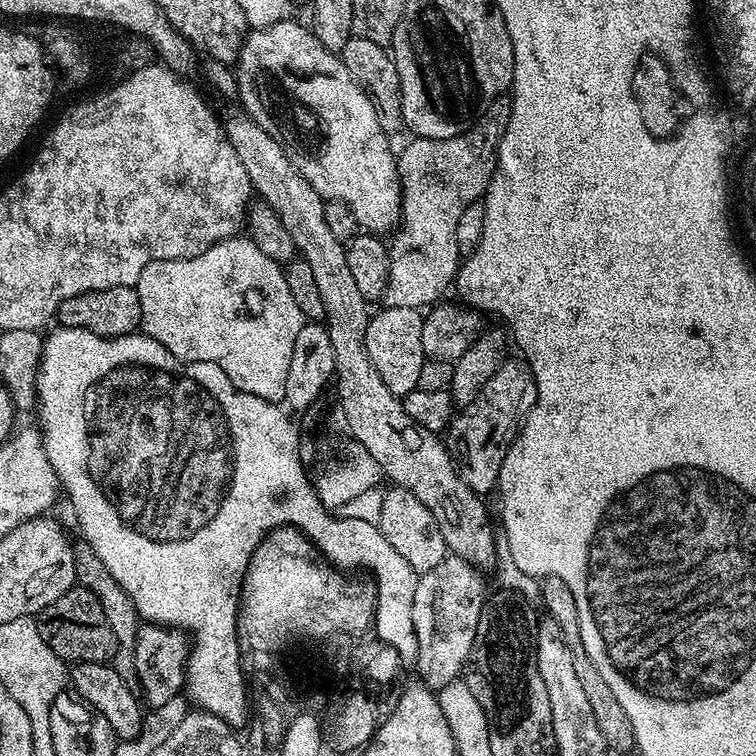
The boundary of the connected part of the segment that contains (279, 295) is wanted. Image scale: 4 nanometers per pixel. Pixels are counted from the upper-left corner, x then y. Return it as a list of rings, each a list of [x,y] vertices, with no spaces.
[[[237,234],[230,240],[218,242],[214,246],[210,246],[210,250],[206,250],[194,258],[186,258],[185,260],[155,260],[150,262],[142,270],[142,274],[134,287],[138,294],[138,302],[142,302],[140,328],[144,335],[162,342],[162,346],[166,346],[166,350],[170,350],[170,354],[174,354],[174,358],[184,361],[185,364],[190,362],[214,362],[216,369],[225,372],[226,378],[230,382],[236,383],[238,390],[242,390],[246,394],[254,394],[263,400],[275,401],[282,396],[283,387],[286,386],[287,370],[290,369],[290,358],[294,349],[294,340],[306,321],[302,310],[298,310],[298,302],[294,302],[294,294],[290,294],[288,277],[281,261],[271,260],[268,257],[268,253],[260,249],[247,235]]]

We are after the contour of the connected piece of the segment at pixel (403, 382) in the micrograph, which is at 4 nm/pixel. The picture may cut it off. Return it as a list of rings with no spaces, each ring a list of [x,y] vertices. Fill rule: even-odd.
[[[384,306],[381,309],[366,326],[366,354],[370,354],[370,362],[374,370],[378,370],[378,378],[386,382],[386,390],[402,398],[418,388],[418,378],[426,359],[422,350],[424,316],[421,309],[406,306]]]

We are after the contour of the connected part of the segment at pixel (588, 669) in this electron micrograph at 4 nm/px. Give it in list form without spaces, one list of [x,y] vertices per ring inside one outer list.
[[[553,576],[543,577],[539,584],[540,600],[544,603],[545,610],[548,611],[545,613],[551,619],[563,624],[564,641],[570,646],[570,654],[574,654],[574,668],[578,670],[578,678],[582,681],[582,690],[586,690],[586,698],[590,701],[590,710],[594,710],[594,722],[598,722],[598,730],[602,730],[602,738],[606,738],[609,749],[613,753],[628,751],[631,753],[636,747],[636,739],[634,730],[630,726],[630,718],[626,718],[626,710],[622,710],[622,706],[618,706],[618,698],[614,698],[610,686],[606,686],[602,674],[598,674],[594,662],[590,662],[590,658],[584,653],[584,647],[580,644],[580,625],[576,622],[578,602],[574,602],[574,594],[570,594],[570,586],[566,586],[566,582],[562,582],[562,578]]]

